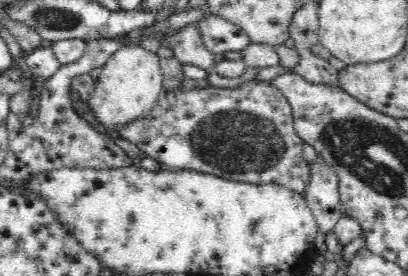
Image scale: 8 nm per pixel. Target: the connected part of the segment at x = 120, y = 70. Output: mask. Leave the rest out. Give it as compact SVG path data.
M139 44L122 46L112 54L95 83L89 108L100 121L100 129L114 135L115 129L144 117L156 105L164 90L162 60Z

